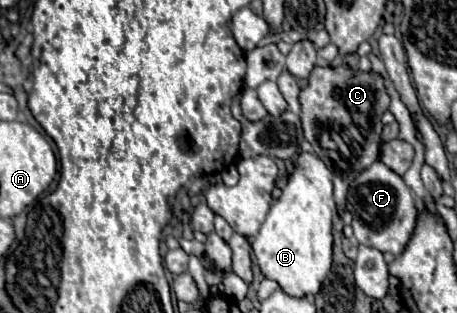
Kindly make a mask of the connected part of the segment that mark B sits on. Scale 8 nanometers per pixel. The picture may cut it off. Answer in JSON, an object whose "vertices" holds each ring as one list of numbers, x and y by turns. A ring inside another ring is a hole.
{"vertices":[[301,151,295,161,295,171,289,173,289,181,281,189,281,197,271,205,261,231,251,245,263,275,275,279,287,295,315,295,330,273,333,213,335,201,329,167,315,153]]}

